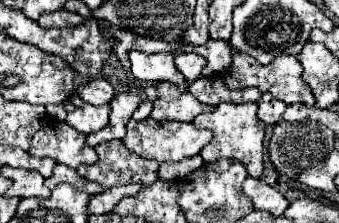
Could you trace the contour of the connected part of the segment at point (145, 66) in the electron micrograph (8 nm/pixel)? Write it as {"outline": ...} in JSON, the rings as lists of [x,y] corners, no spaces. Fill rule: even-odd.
{"outline":[[[129,51],[129,61],[131,61],[131,73],[139,81],[169,81],[177,87],[187,85],[181,71],[175,67],[171,53]]]}

